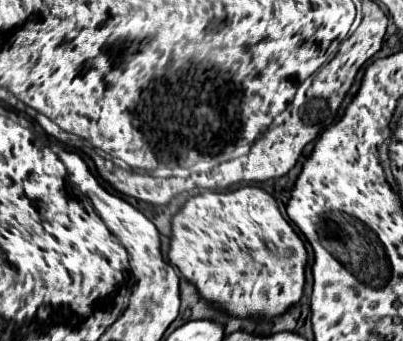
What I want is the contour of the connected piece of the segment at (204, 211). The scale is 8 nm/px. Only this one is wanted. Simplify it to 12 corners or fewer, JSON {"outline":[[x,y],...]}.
{"outline":[[259,187],[205,191],[169,263],[231,315],[301,299],[307,251]]}

